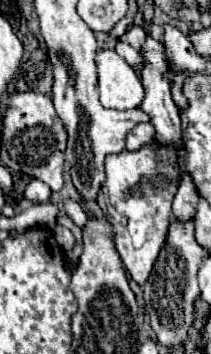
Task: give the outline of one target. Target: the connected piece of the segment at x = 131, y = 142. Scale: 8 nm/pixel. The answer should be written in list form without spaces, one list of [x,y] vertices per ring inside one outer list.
[[[138,123],[138,127],[134,127],[134,131],[130,131],[130,135],[126,137],[126,149],[128,151],[138,151],[150,143],[158,145],[156,131],[154,131],[152,123]]]

